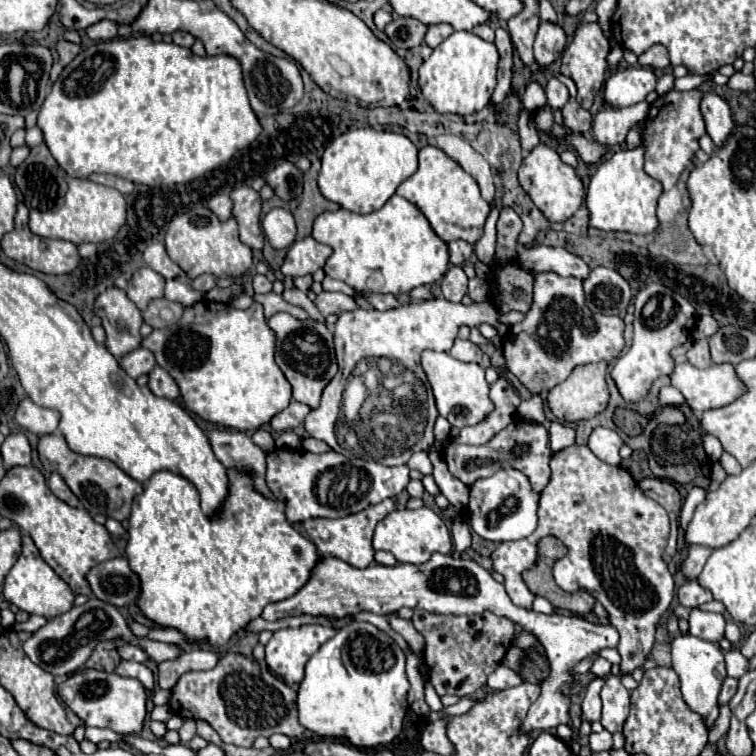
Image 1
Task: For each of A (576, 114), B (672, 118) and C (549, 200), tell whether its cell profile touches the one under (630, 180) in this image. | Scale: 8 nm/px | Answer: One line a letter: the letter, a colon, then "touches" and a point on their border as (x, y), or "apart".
A: apart
B: touches (648, 173)
C: touches (585, 193)

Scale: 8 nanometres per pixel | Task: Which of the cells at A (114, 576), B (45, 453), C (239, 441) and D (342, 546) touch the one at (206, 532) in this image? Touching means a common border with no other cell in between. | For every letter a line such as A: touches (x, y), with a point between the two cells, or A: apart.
A: touches (137, 575)
B: touches (132, 501)
C: touches (254, 480)
D: touches (311, 540)

